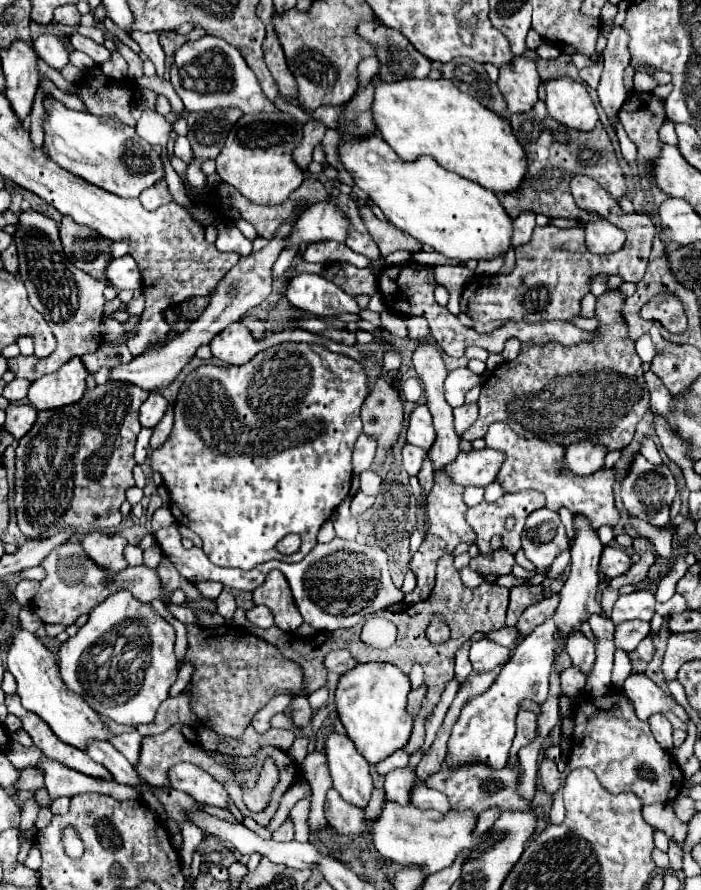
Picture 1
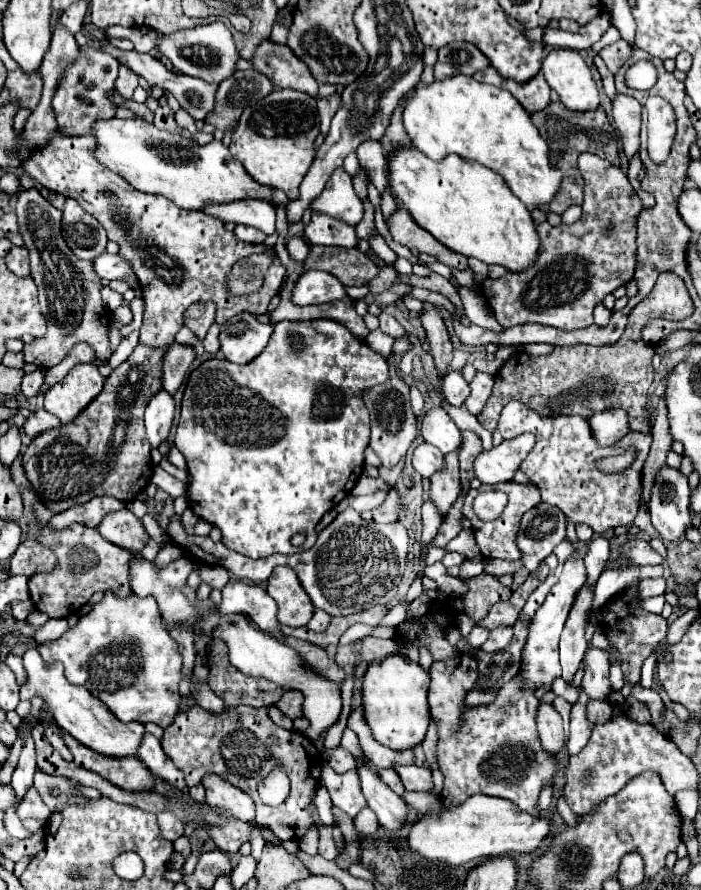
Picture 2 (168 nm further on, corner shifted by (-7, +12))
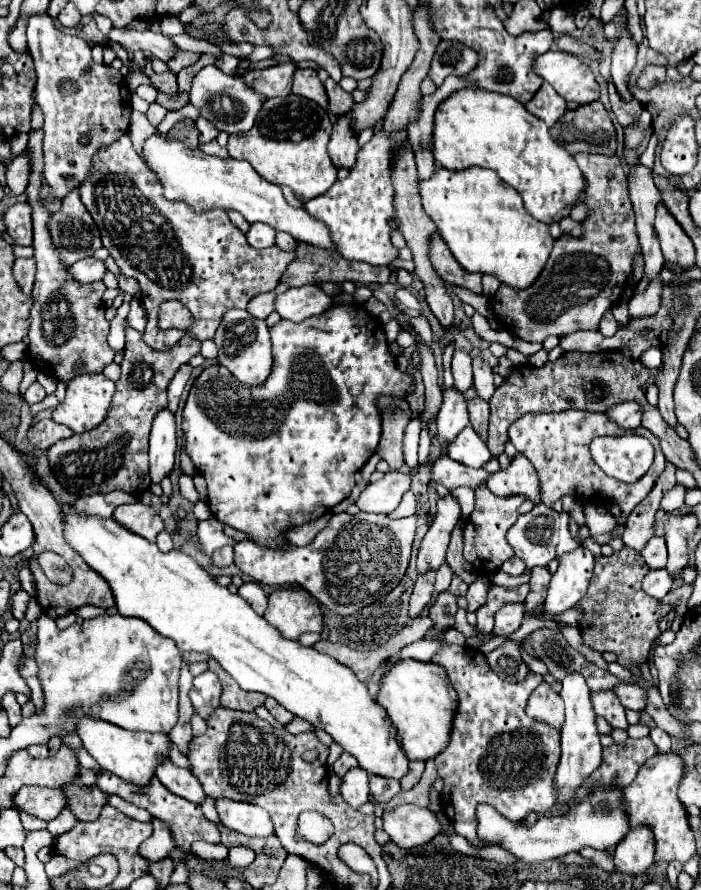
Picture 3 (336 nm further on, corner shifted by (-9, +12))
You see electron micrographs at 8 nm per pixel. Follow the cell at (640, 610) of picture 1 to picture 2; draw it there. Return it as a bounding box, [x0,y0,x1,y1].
[640,577,666,597]

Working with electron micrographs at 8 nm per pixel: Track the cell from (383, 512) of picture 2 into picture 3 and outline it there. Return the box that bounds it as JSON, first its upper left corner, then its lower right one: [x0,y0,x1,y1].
[398,491,416,517]

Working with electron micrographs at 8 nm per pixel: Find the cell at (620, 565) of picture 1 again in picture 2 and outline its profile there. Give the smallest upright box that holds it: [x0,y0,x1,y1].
[622,539,662,565]

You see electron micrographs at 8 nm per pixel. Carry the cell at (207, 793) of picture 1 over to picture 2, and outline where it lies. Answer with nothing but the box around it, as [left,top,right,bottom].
[202,775,256,823]

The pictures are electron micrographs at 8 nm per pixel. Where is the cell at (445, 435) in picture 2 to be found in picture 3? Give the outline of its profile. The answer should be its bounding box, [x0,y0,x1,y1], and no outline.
[446,427,492,469]

